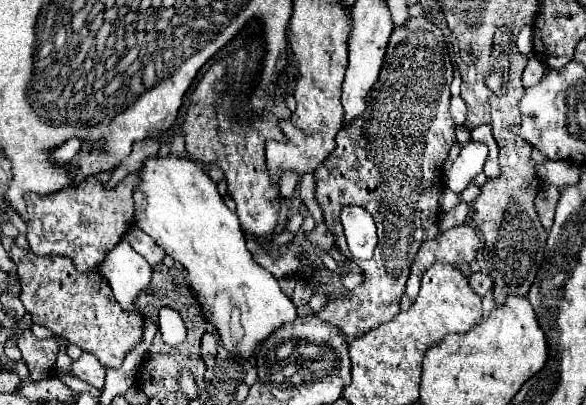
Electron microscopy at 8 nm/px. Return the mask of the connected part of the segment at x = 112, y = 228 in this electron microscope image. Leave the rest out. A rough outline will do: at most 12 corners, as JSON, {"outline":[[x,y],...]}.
{"outline":[[140,175],[26,195],[30,249],[92,271],[134,225]]}

